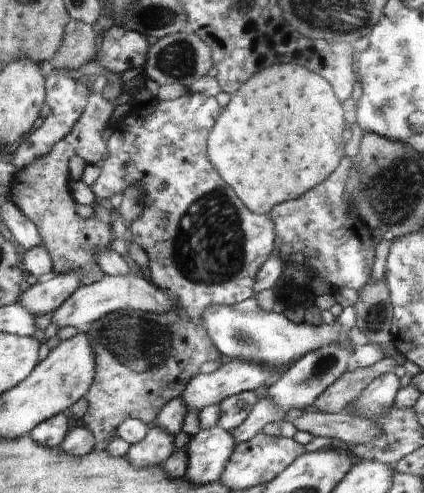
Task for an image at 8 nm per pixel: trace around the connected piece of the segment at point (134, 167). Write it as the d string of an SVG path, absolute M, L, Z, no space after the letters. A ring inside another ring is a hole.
M187 92L169 101L153 97L136 102L130 114L118 121L118 126L107 141L108 156L102 161L98 180L91 186L97 202L122 194L130 187L144 192L144 210L131 222L133 242L148 255L148 279L158 288L180 298L180 304L196 319L197 312L206 312L210 306L234 306L252 298L256 274L268 260L274 248L272 219L262 214L252 214L228 188L226 182L214 172L206 158L207 138L221 113L214 97Z

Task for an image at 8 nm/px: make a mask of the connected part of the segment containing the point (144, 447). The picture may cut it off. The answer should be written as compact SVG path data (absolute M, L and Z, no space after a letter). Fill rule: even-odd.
M151 426L148 434L140 442L131 445L127 455L128 460L136 468L138 466L160 467L174 451L174 437L160 428Z

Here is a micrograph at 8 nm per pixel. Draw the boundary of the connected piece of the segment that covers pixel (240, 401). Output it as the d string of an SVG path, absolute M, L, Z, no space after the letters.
M256 391L239 392L234 396L229 396L226 400L222 400L219 404L220 416L218 425L220 425L220 428L232 431L237 426L240 426L259 401L256 394Z

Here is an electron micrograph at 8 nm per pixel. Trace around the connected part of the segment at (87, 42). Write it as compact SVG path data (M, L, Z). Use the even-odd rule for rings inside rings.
M70 20L66 27L65 43L58 48L56 55L40 65L42 74L46 76L54 69L78 70L92 60L98 61L96 41L91 24Z

